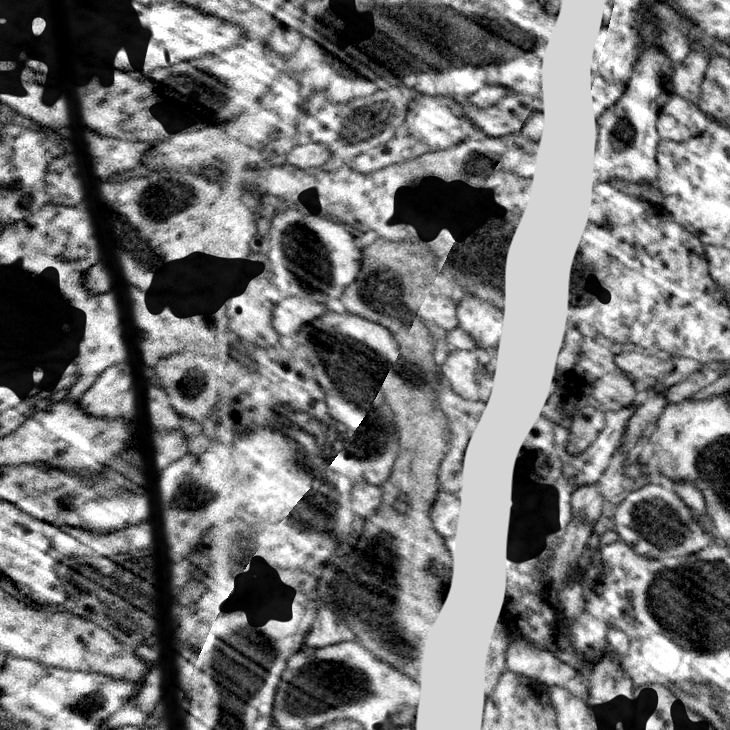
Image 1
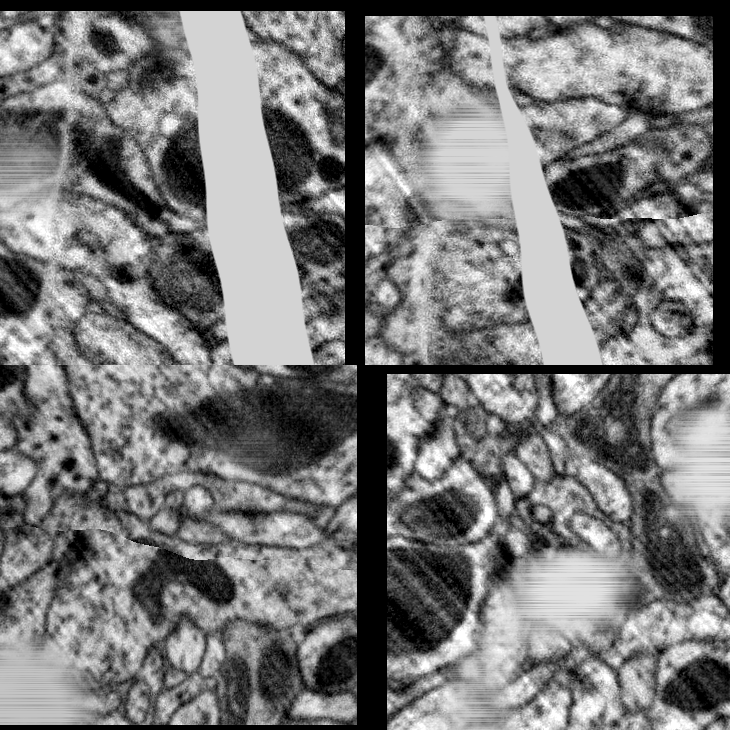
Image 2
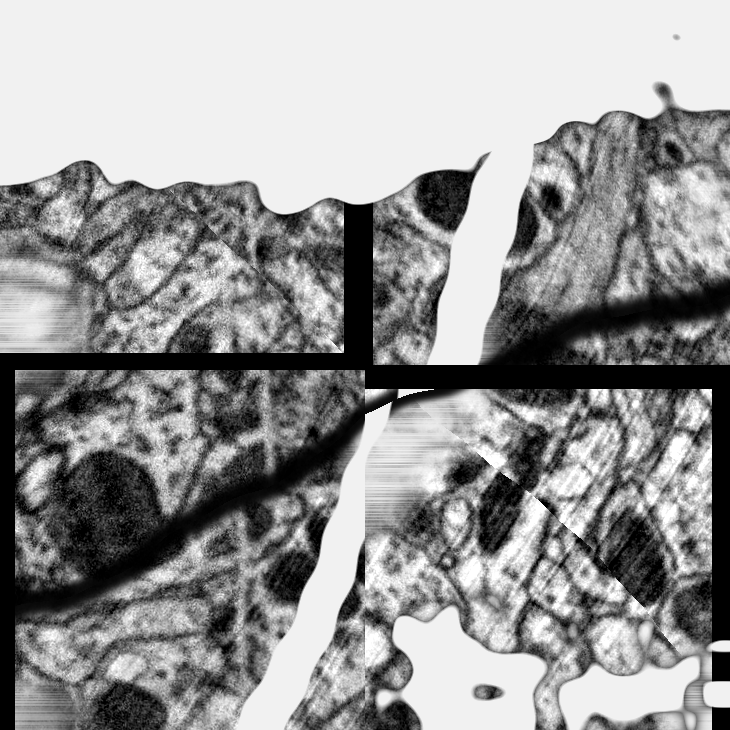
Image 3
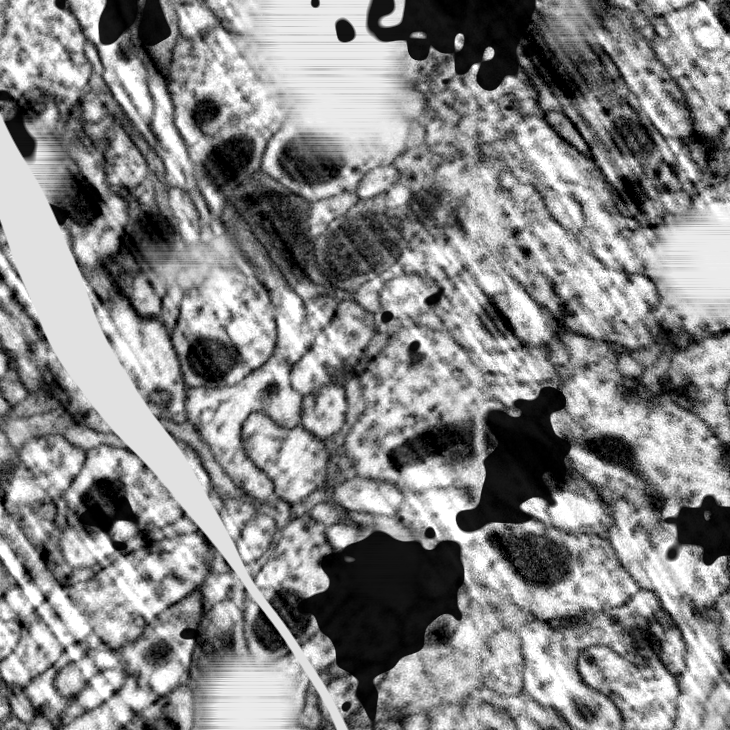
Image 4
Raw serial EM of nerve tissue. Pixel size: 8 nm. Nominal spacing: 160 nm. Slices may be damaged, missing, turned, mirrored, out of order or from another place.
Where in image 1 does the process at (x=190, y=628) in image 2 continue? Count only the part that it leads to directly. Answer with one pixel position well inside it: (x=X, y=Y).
(x=485, y=322)

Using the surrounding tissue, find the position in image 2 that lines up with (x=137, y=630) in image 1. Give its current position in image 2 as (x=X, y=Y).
(x=203, y=313)

